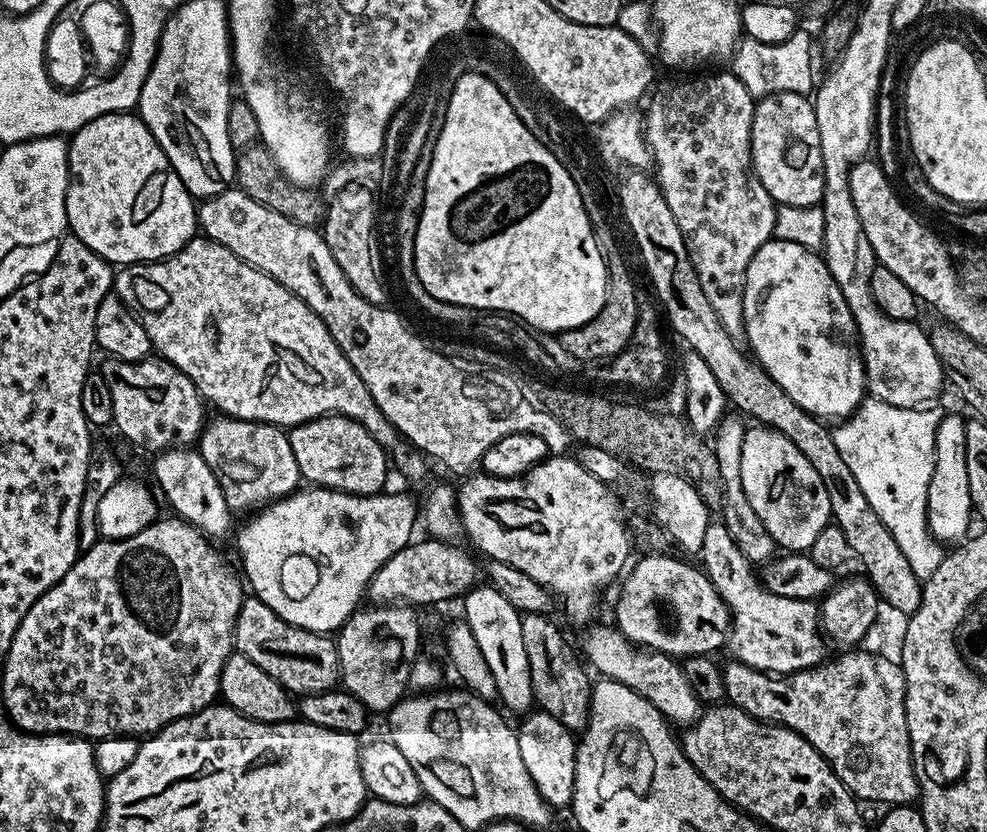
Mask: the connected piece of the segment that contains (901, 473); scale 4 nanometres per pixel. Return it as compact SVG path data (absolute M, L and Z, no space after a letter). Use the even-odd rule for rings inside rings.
M865 398L850 418L841 419L831 429L834 445L858 480L867 502L894 536L921 582L938 570L938 562L942 562L946 554L928 530L928 491L936 461L934 438L941 415L941 409L936 406L903 408Z

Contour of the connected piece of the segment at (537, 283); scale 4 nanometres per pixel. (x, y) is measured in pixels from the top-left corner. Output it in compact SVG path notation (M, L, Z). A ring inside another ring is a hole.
M462 74L450 96L445 125L431 148L433 160L414 242L414 262L422 286L442 302L474 309L512 308L544 328L574 330L594 319L606 302L608 271L578 186L566 167L518 118L490 77Z

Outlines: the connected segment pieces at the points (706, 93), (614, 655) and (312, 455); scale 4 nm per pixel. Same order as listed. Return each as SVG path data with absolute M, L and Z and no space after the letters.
M731 71L716 72L713 76L700 76L697 80L668 80L665 84L657 83L654 91L651 93L648 104L648 116L643 117L644 137L648 143L648 149L652 152L652 164L654 179L660 186L660 193L666 198L666 206L670 206L670 214L674 214L674 222L678 222L678 230L682 230L682 238L686 242L686 250L694 270L698 274L698 282L702 286L702 291L706 294L706 299L713 307L714 314L717 315L718 322L722 324L725 330L733 338L739 337L744 331L744 283L746 282L746 270L758 254L758 250L765 242L773 239L772 231L774 230L774 218L778 207L776 201L770 198L766 186L758 182L758 174L752 165L752 119L756 105L754 97L747 92L746 86L733 75Z
M600 624L597 628L591 628L587 629L589 632L584 640L583 655L586 660L588 655L587 663L593 669L596 667L601 677L622 682L622 686L630 686L630 690L642 694L642 698L651 702L663 714L664 719L673 725L691 726L695 722L702 711L701 700L695 696L683 667L673 657L664 652L645 650L631 644L615 626L607 628L606 625Z
M319 416L288 432L290 450L298 461L301 477L309 485L336 488L355 496L374 496L385 491L390 460L384 448L356 420L345 416Z

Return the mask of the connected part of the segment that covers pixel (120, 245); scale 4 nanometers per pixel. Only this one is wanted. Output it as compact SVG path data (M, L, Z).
M111 112L86 122L68 140L66 218L71 235L113 266L166 260L187 246L198 232L198 204L170 166L162 146L139 115Z

